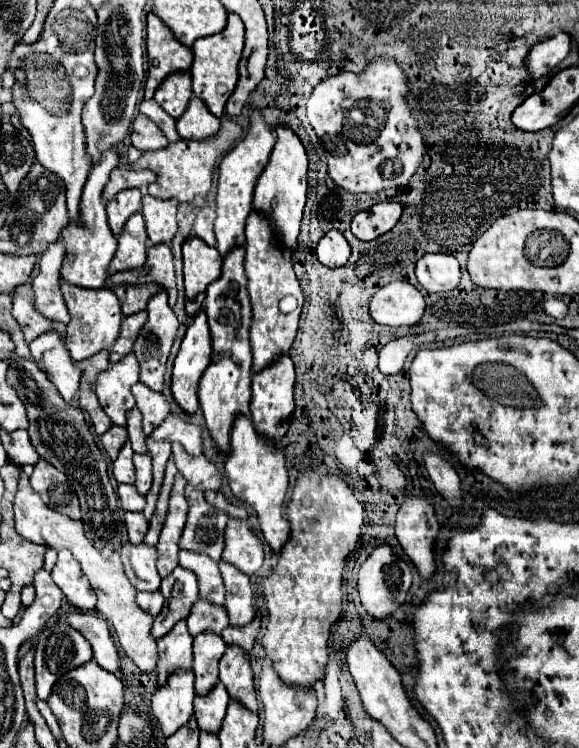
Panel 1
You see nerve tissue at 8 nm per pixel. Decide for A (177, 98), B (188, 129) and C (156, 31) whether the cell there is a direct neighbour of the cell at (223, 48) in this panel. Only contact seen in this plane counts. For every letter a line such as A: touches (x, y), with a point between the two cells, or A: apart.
A: touches (191, 83)
B: touches (206, 106)
C: touches (192, 58)

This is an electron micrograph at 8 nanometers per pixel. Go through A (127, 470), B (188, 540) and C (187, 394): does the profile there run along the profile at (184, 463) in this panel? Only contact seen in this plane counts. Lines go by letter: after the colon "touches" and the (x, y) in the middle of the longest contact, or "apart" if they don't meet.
A: apart
B: touches (197, 487)
C: apart

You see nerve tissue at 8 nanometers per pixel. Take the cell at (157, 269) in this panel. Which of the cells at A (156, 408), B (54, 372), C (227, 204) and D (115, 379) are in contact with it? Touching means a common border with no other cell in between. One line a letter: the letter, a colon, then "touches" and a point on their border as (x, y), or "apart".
A: apart
B: apart
C: apart
D: apart

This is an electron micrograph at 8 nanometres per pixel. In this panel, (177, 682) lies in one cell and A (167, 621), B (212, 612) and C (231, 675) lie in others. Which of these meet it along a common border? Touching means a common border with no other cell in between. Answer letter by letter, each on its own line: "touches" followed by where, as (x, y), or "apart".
A: apart
B: apart
C: apart

